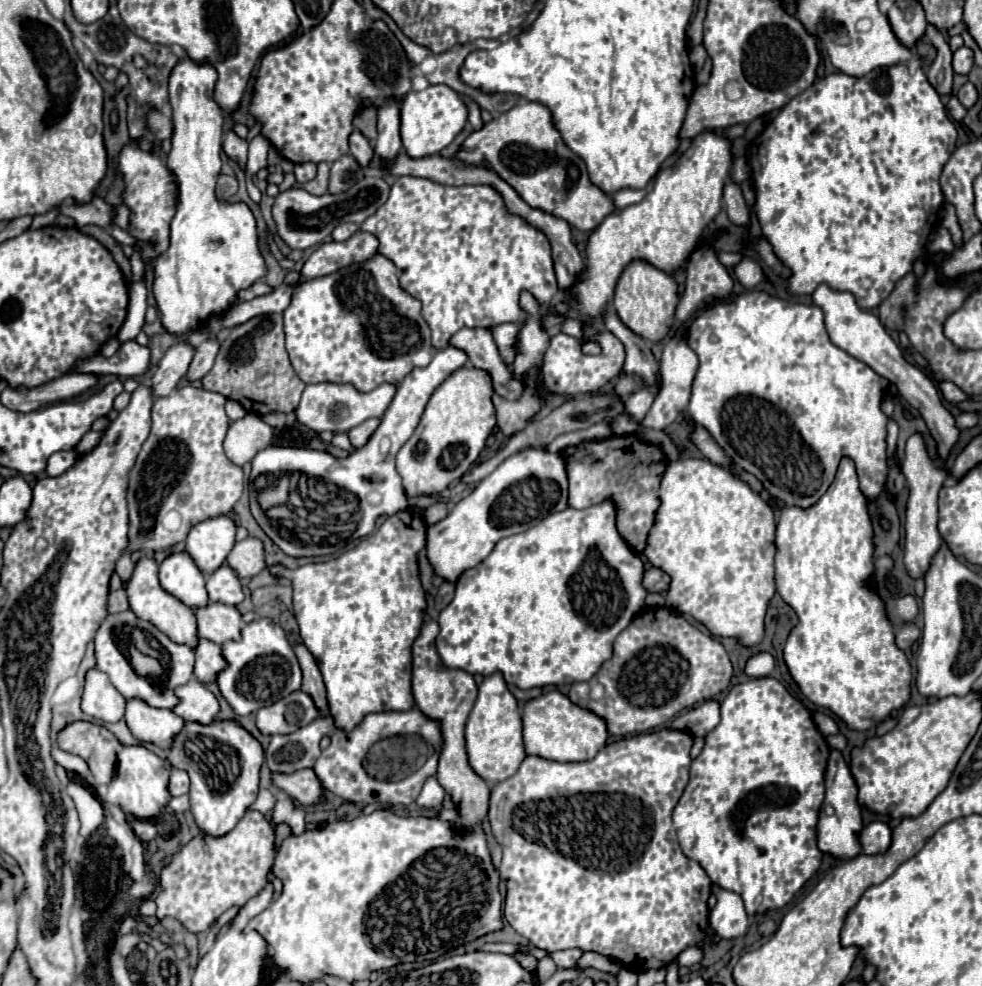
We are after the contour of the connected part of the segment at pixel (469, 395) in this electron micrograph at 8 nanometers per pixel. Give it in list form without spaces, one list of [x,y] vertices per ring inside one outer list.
[[[471,365],[459,367],[435,389],[415,433],[397,453],[397,473],[403,477],[407,497],[439,495],[449,483],[471,469],[497,427],[497,411],[491,401],[493,395],[491,377],[487,377],[483,369]]]

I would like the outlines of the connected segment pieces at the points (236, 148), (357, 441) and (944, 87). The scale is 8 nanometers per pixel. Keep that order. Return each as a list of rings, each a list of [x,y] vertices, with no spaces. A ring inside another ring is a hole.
[[[227,131],[225,133],[225,143],[223,143],[223,151],[229,159],[233,159],[243,171],[247,169],[247,141],[239,139],[235,133]]]
[[[367,419],[365,423],[357,425],[355,429],[351,429],[347,435],[349,435],[349,441],[353,447],[363,447],[367,443],[367,439],[373,435],[373,431],[377,429],[379,425],[379,419]]]
[[[929,25],[927,35],[931,37],[931,43],[937,49],[937,59],[927,69],[927,79],[939,95],[951,95],[953,93],[953,69],[951,69],[951,55],[953,53],[949,51],[949,45],[943,39],[943,35],[933,25]]]

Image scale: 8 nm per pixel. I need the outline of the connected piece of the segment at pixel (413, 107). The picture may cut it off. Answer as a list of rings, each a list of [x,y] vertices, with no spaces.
[[[431,85],[423,91],[411,91],[401,103],[401,141],[409,157],[431,157],[447,147],[465,127],[467,107],[463,99],[447,85]]]

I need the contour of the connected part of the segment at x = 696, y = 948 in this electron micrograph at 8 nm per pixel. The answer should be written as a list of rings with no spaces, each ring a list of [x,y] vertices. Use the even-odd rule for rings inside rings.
[[[691,945],[687,947],[685,951],[679,953],[677,961],[681,967],[689,967],[689,965],[695,965],[695,963],[701,963],[701,959],[705,957],[705,949],[701,945]]]

